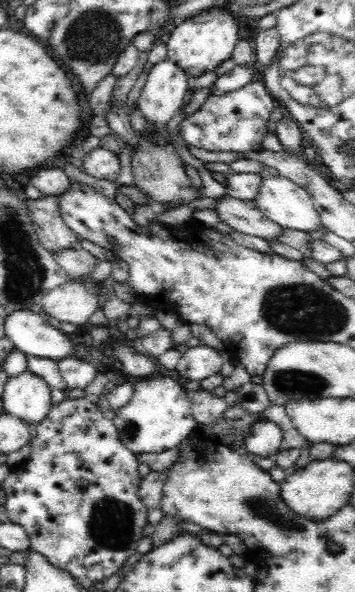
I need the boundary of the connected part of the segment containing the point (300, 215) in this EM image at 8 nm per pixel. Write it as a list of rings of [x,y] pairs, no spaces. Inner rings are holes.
[[[283,176],[263,177],[253,202],[263,216],[281,228],[309,233],[321,225],[313,197],[302,186]]]

